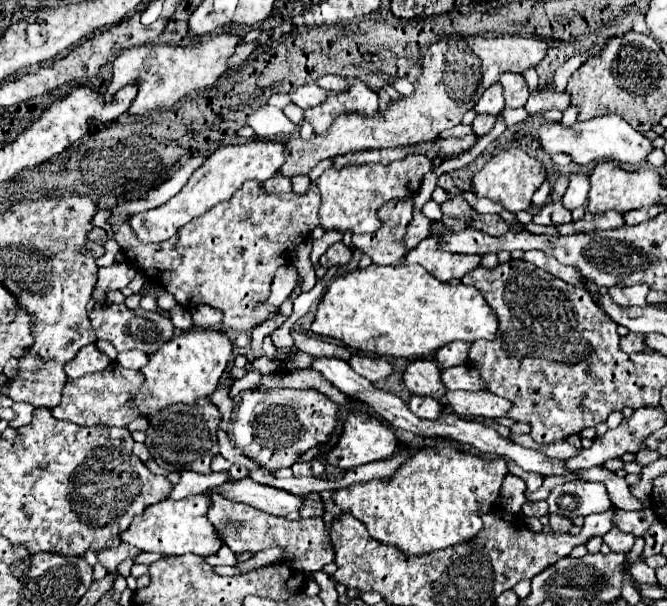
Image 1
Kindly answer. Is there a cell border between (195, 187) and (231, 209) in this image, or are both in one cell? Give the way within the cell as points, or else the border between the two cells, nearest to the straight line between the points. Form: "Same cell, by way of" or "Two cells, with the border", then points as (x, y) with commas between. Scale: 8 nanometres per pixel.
Two cells, with the border (172, 237), (177, 234), (177, 231), (182, 226), (191, 222), (194, 218), (199, 218), (220, 202), (230, 200), (244, 182), (257, 180), (261, 183)

